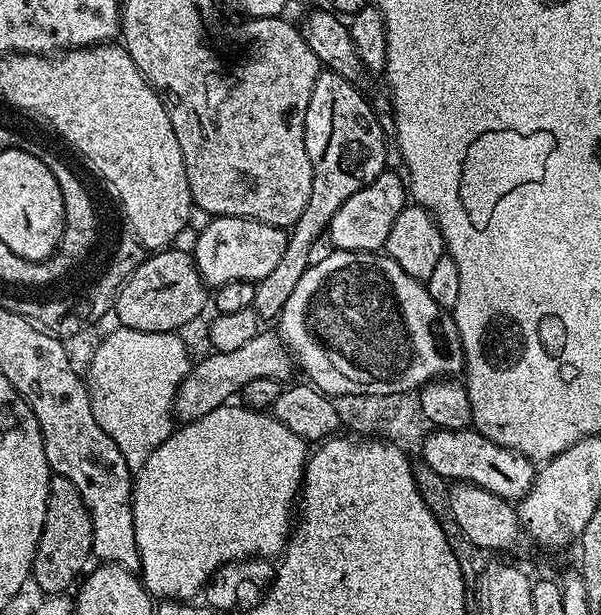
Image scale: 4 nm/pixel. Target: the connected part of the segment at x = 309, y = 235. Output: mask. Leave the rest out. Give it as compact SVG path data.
M325 69L315 81L315 89L311 89L311 101L307 101L305 118L305 144L313 170L311 197L307 201L307 209L303 209L303 217L299 217L299 221L288 232L287 249L283 249L279 265L275 265L267 277L256 280L252 308L258 320L280 320L283 305L287 305L295 285L299 285L299 277L303 277L314 258L313 246L317 238L320 235L322 238L329 230L331 217L339 213L347 197L355 197L359 189L371 185L371 181L375 181L375 177L386 170L385 131L372 105L361 96L357 85L354 80Z

